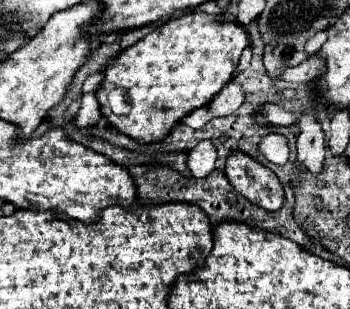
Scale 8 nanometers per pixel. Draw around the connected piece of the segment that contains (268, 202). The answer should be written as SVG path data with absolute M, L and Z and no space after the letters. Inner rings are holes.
M240 151L230 153L224 173L234 189L258 207L264 207L268 211L276 211L282 207L284 191L278 177L250 155Z

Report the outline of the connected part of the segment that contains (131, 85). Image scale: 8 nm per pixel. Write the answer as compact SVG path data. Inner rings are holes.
M204 11L186 13L178 19L156 27L132 47L124 49L114 65L104 71L102 87L96 97L102 113L120 133L134 137L140 143L162 141L170 129L190 111L208 105L210 99L232 79L238 59L248 47L248 33L238 21ZM114 87L126 87L132 109L128 115L114 115L108 105L108 93Z

